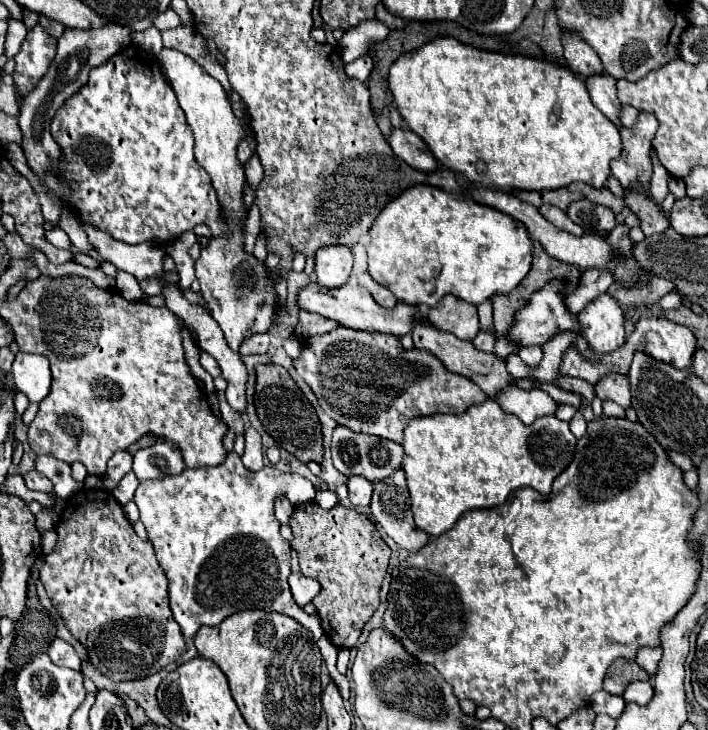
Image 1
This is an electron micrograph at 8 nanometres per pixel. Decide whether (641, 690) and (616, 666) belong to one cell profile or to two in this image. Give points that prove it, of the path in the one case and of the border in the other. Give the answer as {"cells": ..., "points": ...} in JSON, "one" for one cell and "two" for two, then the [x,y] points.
{"cells":"two","points":[[622,695],[625,692],[625,689],[627,688],[627,685],[629,685],[629,683],[634,683],[635,681],[649,680]]}

